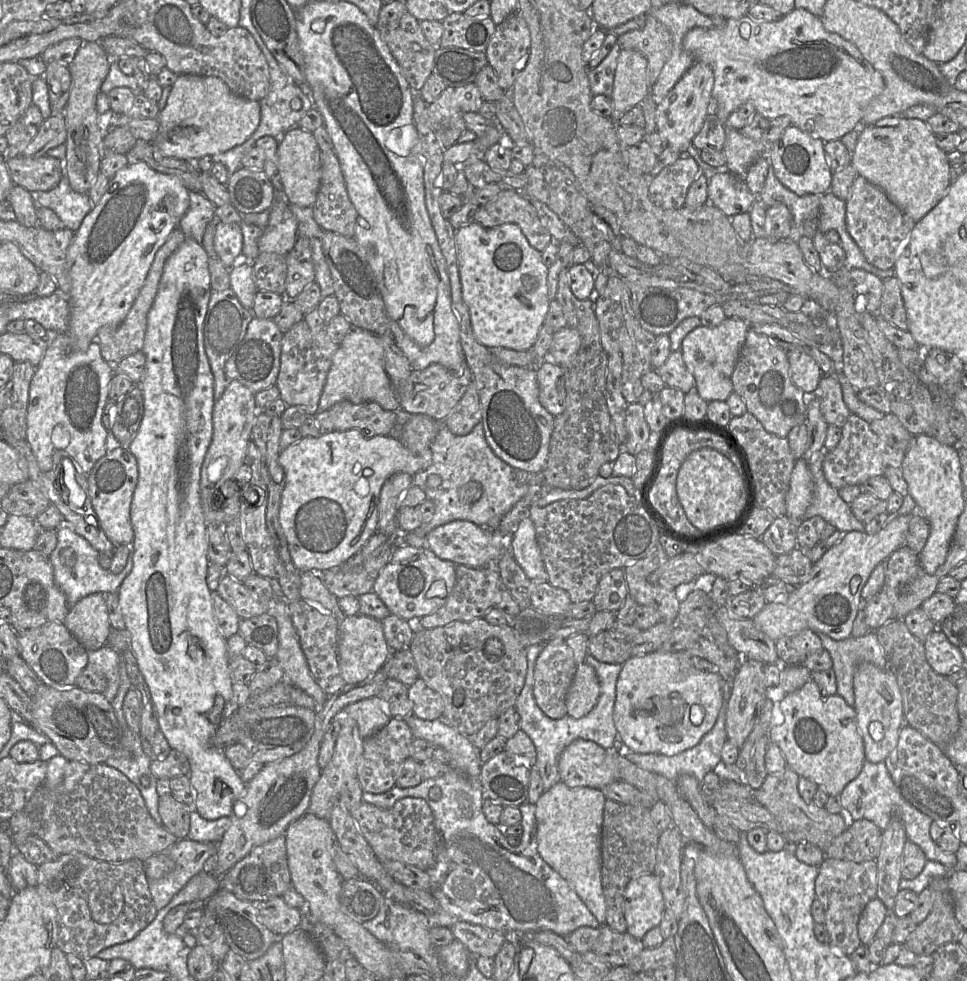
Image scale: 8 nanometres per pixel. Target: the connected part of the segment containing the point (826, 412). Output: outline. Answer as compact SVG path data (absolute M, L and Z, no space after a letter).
M823 375L815 395L819 400L820 411L830 426L842 428L849 415L843 400L841 385L835 375Z

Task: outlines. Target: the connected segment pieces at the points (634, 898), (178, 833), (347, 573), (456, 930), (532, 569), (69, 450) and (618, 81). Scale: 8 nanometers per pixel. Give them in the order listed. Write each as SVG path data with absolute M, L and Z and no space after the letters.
M651 873L630 880L623 907L627 932L642 940L649 930L660 925L666 909L659 879Z
M172 794L159 797L158 811L162 825L178 839L188 838L190 830L189 807L176 800Z
M393 545L383 547L377 556L369 559L363 559L356 553L342 565L316 573L338 599L345 596L359 597L373 590L378 575L395 548Z
M465 921L456 922L450 930L473 956L494 958L507 940L501 932Z
M524 517L506 538L508 551L533 582L547 581L547 572L530 517Z
M48 333L47 340L47 350L41 363L36 367L29 387L26 441L42 472L50 471L64 457L69 457L76 470L87 475L95 463L107 453L109 431L102 423L102 415L109 402L108 393L115 374L114 366L103 358L100 347L95 341L86 351L76 351L70 346L67 333Z
M621 49L614 74L610 118L617 123L629 109L640 106L648 94L650 86L645 56L635 50Z

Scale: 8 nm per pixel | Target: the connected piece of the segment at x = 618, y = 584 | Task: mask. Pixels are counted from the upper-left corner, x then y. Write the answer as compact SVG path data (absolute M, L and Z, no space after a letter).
M615 568L604 574L592 599L596 611L616 613L628 596L623 569Z

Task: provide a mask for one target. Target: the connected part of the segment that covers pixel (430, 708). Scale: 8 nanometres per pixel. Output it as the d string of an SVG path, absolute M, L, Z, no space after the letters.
M418 679L408 688L408 696L413 703L414 716L428 721L443 719L442 698L423 679Z

